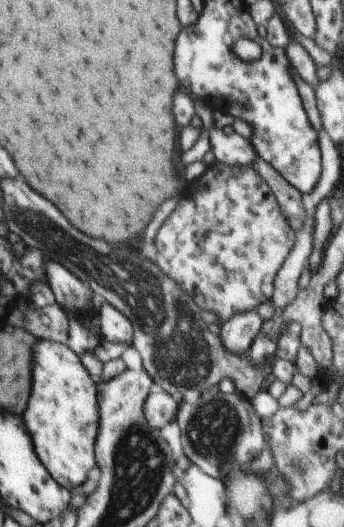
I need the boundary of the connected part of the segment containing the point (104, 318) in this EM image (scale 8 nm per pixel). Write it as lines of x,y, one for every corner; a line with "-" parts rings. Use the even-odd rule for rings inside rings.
102,302
99,319
102,339
110,343
126,343
128,347
133,345
132,323
121,311
108,302

